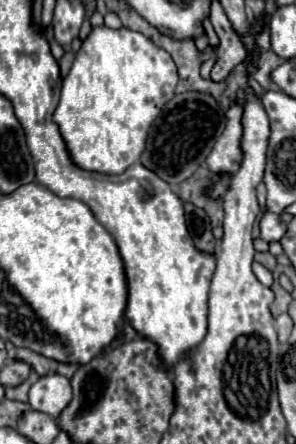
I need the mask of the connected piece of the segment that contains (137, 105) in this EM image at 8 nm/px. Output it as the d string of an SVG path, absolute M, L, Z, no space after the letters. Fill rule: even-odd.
M92 28L88 38L82 42L82 48L76 52L68 76L64 78L60 102L54 112L54 122L60 126L60 132L76 166L104 174L122 174L130 164L134 164L140 158L148 130L154 118L160 114L162 106L174 96L176 84L178 72L176 64L172 62L172 56L166 50L158 48L144 34L128 28Z

